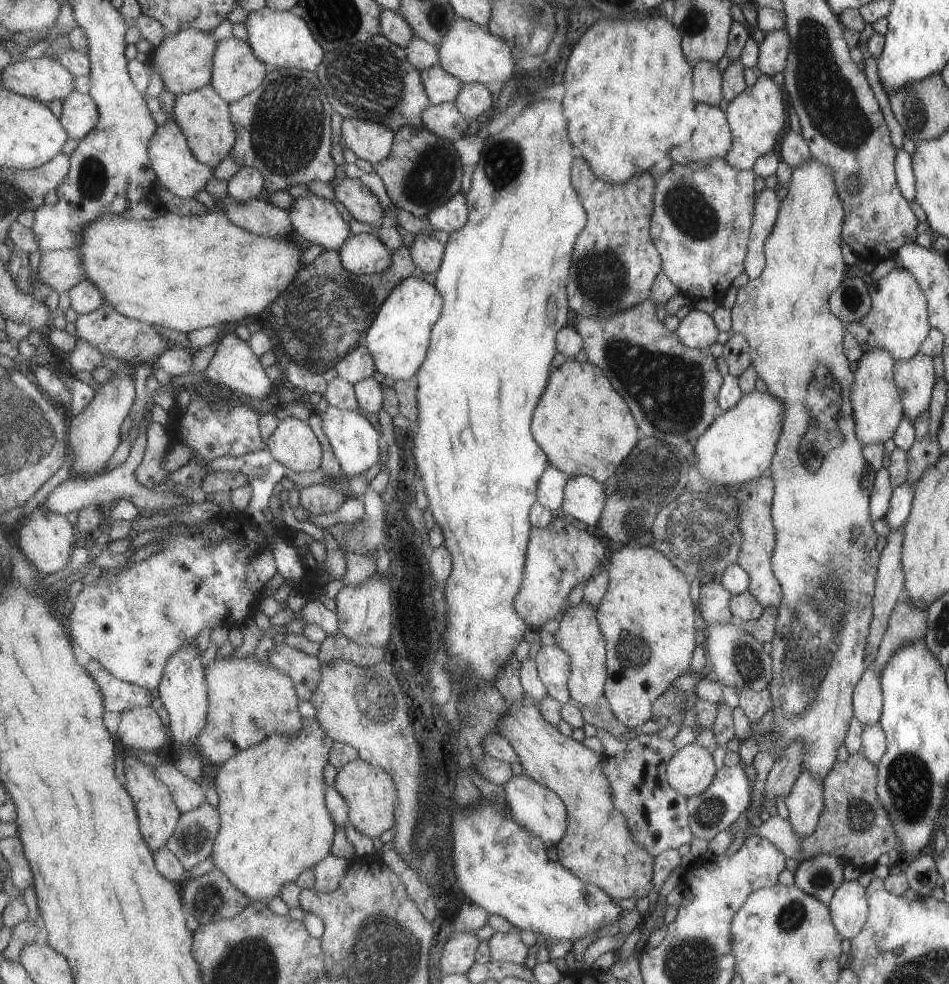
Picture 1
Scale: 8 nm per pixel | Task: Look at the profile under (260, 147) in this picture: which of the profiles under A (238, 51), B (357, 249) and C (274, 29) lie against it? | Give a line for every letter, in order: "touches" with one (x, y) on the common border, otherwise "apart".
A: touches (253, 90)
B: apart
C: touches (295, 67)

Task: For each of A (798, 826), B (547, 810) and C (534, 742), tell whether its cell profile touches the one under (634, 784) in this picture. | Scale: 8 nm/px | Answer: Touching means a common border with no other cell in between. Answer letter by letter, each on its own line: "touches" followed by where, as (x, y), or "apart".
A: apart
B: apart
C: touches (620, 810)

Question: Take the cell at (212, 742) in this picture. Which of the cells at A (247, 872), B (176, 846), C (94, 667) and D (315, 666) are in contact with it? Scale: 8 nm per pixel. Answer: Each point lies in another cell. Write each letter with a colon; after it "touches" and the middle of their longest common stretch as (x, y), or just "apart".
A: touches (264, 739)
B: apart
C: apart
D: touches (290, 677)

